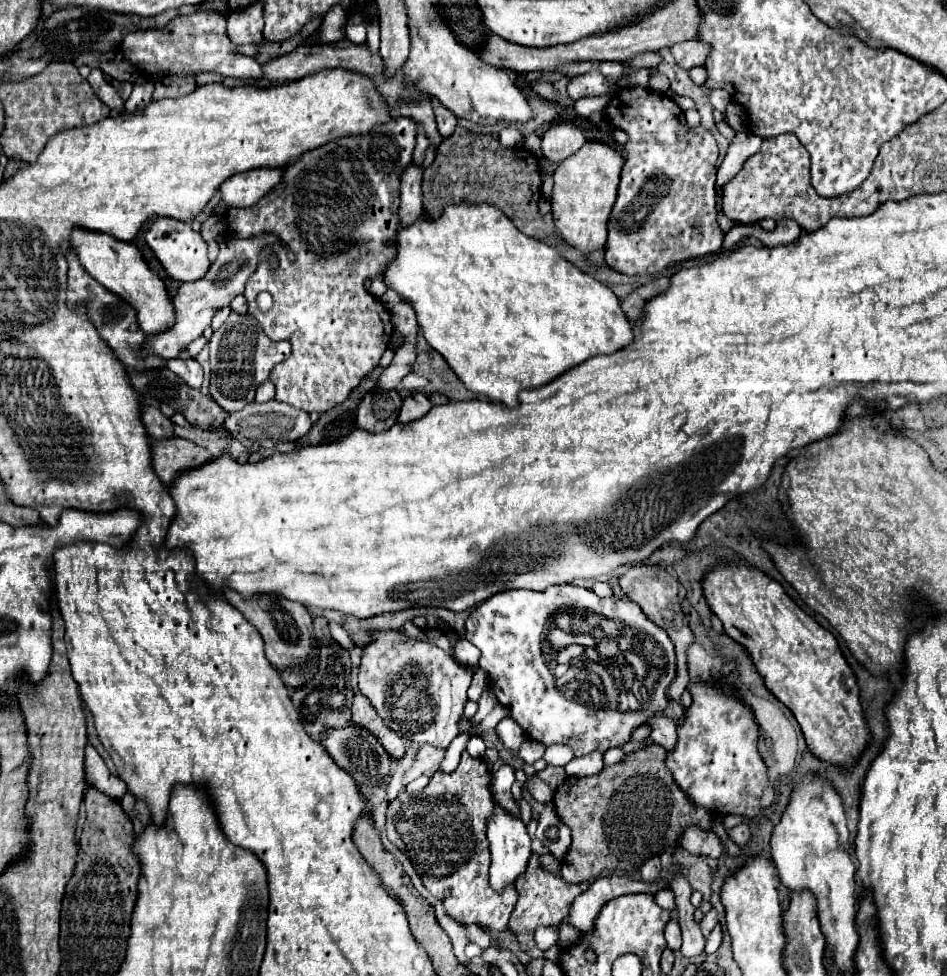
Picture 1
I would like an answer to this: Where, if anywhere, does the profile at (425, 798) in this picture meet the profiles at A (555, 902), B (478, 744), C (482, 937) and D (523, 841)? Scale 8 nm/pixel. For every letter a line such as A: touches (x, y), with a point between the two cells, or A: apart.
A: touches (514, 905)
B: touches (473, 756)
C: touches (476, 925)
D: touches (490, 855)

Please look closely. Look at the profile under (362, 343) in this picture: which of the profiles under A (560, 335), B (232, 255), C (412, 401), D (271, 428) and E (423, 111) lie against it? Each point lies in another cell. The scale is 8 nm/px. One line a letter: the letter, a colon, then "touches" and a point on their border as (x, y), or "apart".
A: touches (394, 250)
B: touches (262, 233)
C: apart
D: touches (292, 405)
E: touches (407, 116)

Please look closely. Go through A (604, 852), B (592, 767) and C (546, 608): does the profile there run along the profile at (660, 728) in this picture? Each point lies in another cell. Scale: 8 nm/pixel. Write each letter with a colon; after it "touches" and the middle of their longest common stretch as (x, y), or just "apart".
A: touches (661, 746)
B: apart
C: touches (653, 716)

